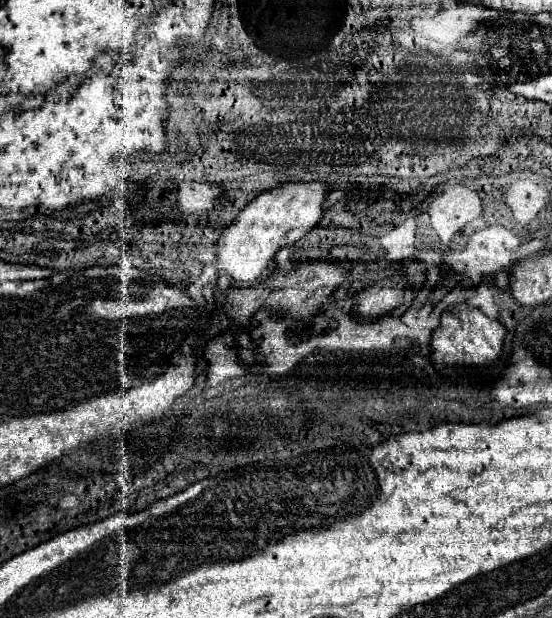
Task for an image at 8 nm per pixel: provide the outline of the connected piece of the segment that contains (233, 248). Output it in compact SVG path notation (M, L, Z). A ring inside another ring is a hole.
M321 180L311 182L289 182L281 184L273 190L267 190L255 196L247 208L239 212L239 216L223 230L217 246L217 273L215 285L231 286L231 284L255 284L267 278L273 254L291 242L301 240L311 228L319 224L323 218L323 202L327 200L327 184Z

